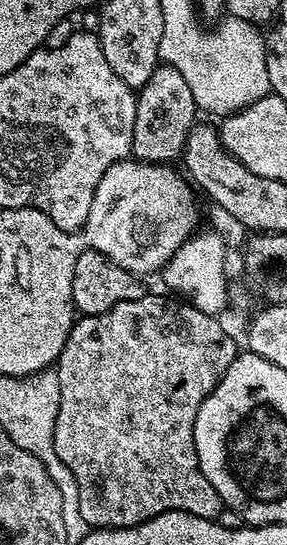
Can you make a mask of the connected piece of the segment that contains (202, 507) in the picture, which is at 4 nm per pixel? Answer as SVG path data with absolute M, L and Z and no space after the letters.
M146 292L139 300L127 300L123 304L115 304L115 308L102 314L87 314L78 317L67 336L67 344L55 363L59 376L59 416L55 420L55 436L53 437L55 452L59 460L63 460L67 468L71 468L71 476L75 476L75 484L79 488L79 513L82 514L83 520L87 520L90 528L138 526L141 522L172 510L215 520L223 509L219 492L211 488L211 480L207 480L207 476L203 476L199 468L199 456L195 448L195 416L199 416L199 408L203 400L207 400L207 396L219 384L227 368L237 359L239 347L236 340L217 323L218 319L214 315L203 312L184 300L161 294Z

